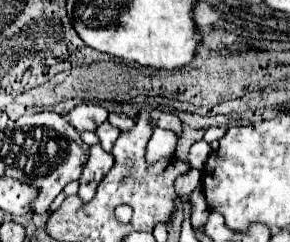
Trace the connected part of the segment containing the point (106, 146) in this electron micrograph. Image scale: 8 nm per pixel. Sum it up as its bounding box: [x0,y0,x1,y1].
[95,122,121,152]

